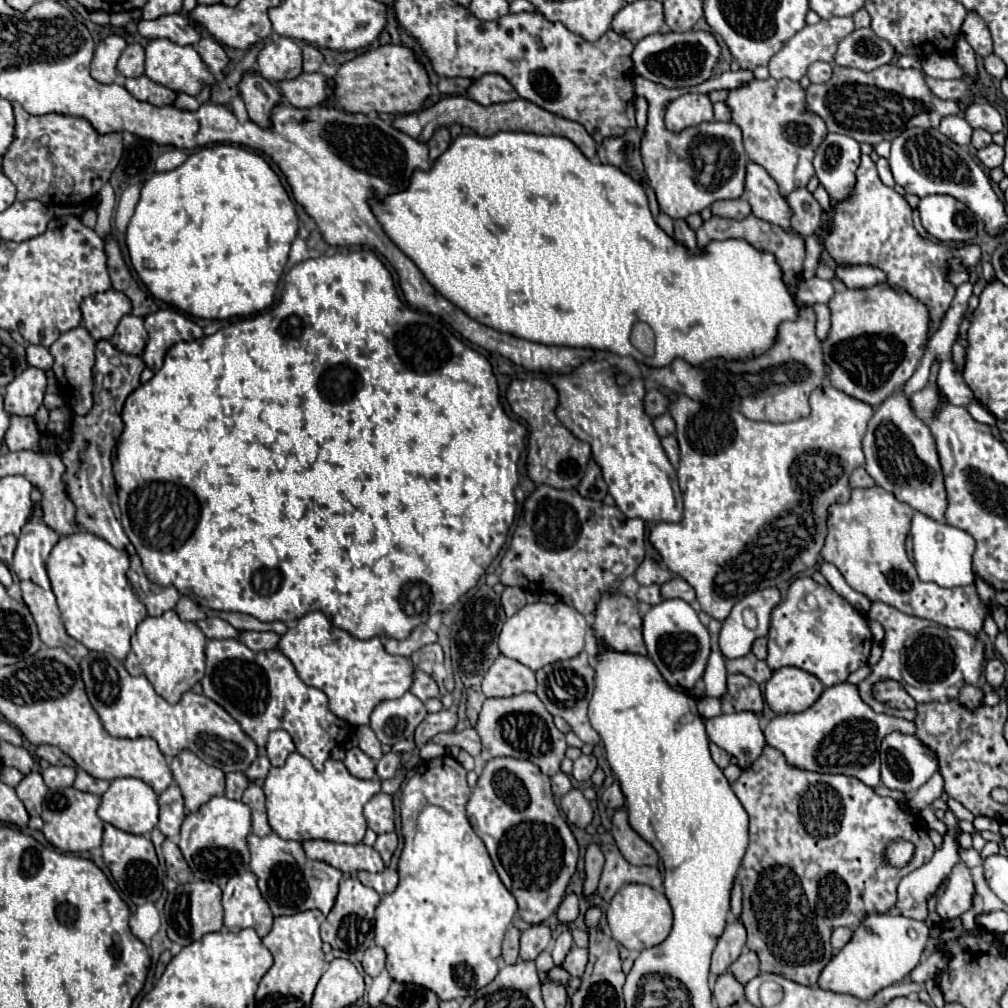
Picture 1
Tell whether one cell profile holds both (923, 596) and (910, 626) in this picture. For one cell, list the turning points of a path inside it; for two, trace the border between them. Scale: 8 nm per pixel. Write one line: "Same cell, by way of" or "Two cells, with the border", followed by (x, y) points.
Two cells, with the border (878, 601), (887, 603), (891, 607), (896, 607), (899, 611), (907, 613), (907, 615), (922, 617), (923, 619), (934, 621), (943, 627), (953, 628)

